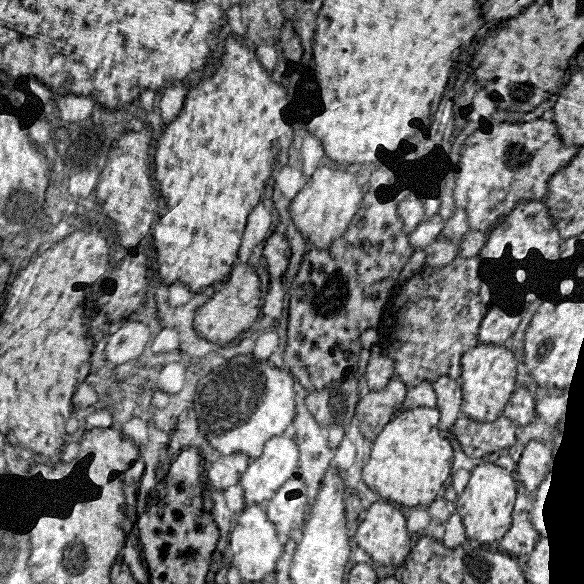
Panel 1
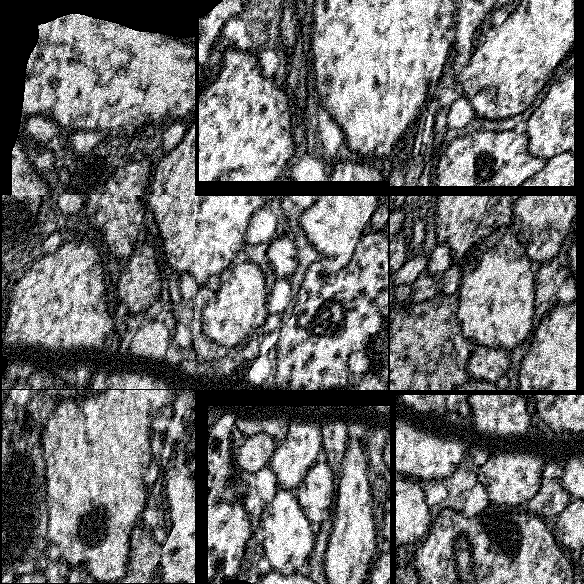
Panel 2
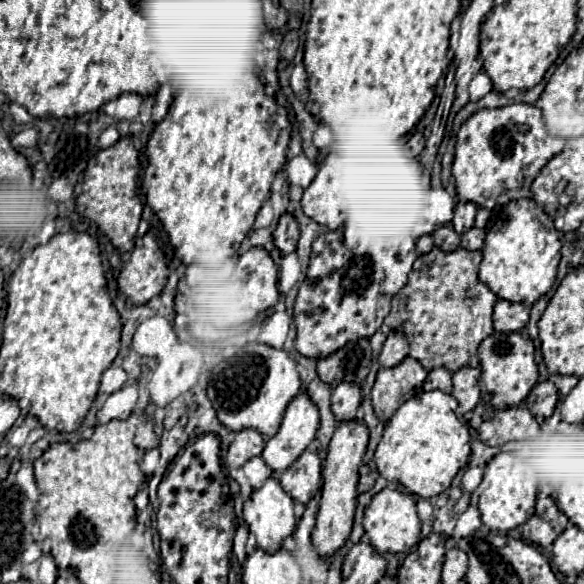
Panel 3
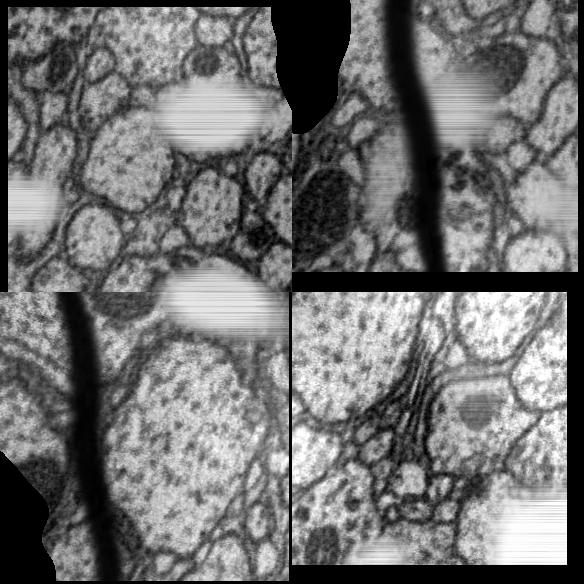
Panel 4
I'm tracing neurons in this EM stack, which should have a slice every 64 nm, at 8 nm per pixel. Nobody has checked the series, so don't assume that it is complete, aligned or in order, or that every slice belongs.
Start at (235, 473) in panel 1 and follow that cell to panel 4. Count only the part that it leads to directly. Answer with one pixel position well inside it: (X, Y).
(506, 130)

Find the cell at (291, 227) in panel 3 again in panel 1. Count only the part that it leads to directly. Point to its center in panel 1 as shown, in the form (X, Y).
(276, 252)

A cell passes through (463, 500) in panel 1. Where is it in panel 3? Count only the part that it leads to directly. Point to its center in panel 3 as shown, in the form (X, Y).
(509, 487)

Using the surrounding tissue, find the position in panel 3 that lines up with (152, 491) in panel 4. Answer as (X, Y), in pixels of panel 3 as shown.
(187, 198)

